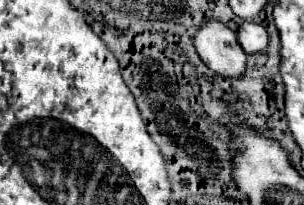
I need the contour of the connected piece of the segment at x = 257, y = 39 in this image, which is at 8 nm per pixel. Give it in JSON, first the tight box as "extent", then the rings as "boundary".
{"extent":[239,22,269,54],"boundary":[[[243,22],[239,32],[239,44],[247,54],[255,54],[255,52],[263,52],[269,44],[269,36],[267,30],[255,22]]]}

